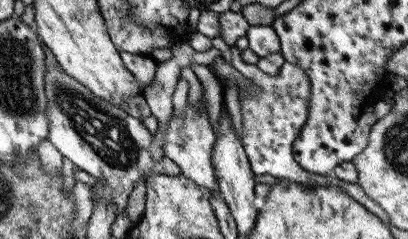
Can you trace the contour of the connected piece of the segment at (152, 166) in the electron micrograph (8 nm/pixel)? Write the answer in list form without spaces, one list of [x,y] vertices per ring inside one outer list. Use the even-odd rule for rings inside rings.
[[[50,56],[50,60],[45,60],[45,93],[47,100],[45,115],[49,120],[48,141],[52,142],[63,157],[69,158],[76,168],[98,178],[98,182],[94,184],[97,186],[94,195],[97,196],[97,201],[116,205],[117,216],[122,211],[126,211],[131,192],[143,176],[149,177],[157,174],[178,176],[178,166],[174,166],[170,158],[164,157],[164,162],[162,160],[155,161],[152,158],[149,148],[152,144],[153,134],[146,129],[142,120],[128,115],[120,107],[97,97],[75,78],[68,76],[62,67],[54,62],[52,56]]]

